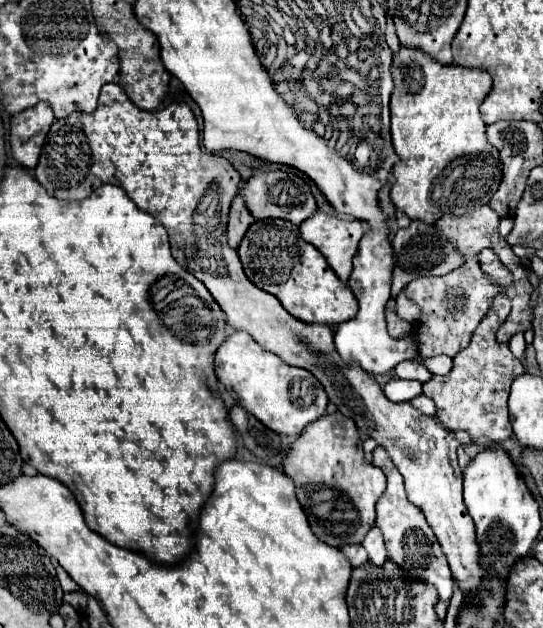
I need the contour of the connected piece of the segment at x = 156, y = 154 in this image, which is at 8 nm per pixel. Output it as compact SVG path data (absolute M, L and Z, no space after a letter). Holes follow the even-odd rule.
M109 83L101 89L99 105L95 113L73 113L69 119L55 121L49 129L49 135L43 145L43 153L39 159L39 165L35 167L35 179L41 181L41 185L47 189L49 195L61 199L61 201L79 201L89 197L97 187L111 183L119 185L127 191L127 195L133 199L133 203L153 215L169 233L171 251L175 261L193 273L203 285L209 289L213 299L221 305L221 309L227 315L227 323L237 331L247 331L253 335L257 343L263 345L263 349L269 349L277 353L285 363L299 365L307 371L311 371L319 383L323 385L327 397L331 403L337 405L337 409L355 421L359 431L363 431L367 437L375 439L391 457L395 467L405 479L405 491L411 503L415 503L427 517L429 527L433 529L445 557L449 563L449 569L453 573L453 579L457 581L457 587L463 593L463 599L473 599L477 591L481 591L481 585L485 585L487 567L481 561L481 549L477 545L475 537L475 523L463 503L463 475L457 465L457 447L459 441L455 435L447 429L443 429L433 417L423 415L419 409L415 409L409 401L405 403L393 403L385 397L379 383L365 373L357 363L347 363L339 357L333 337L335 331L327 325L317 323L303 323L289 315L283 305L277 301L277 297L257 289L243 273L239 255L235 249L229 249L227 245L227 215L233 197L237 195L239 187L239 173L233 169L233 165L223 159L221 155L207 153L199 143L199 127L197 121L187 105L169 105L163 111L143 111L127 97L127 93L117 85ZM217 187L219 193L209 195L209 189Z

